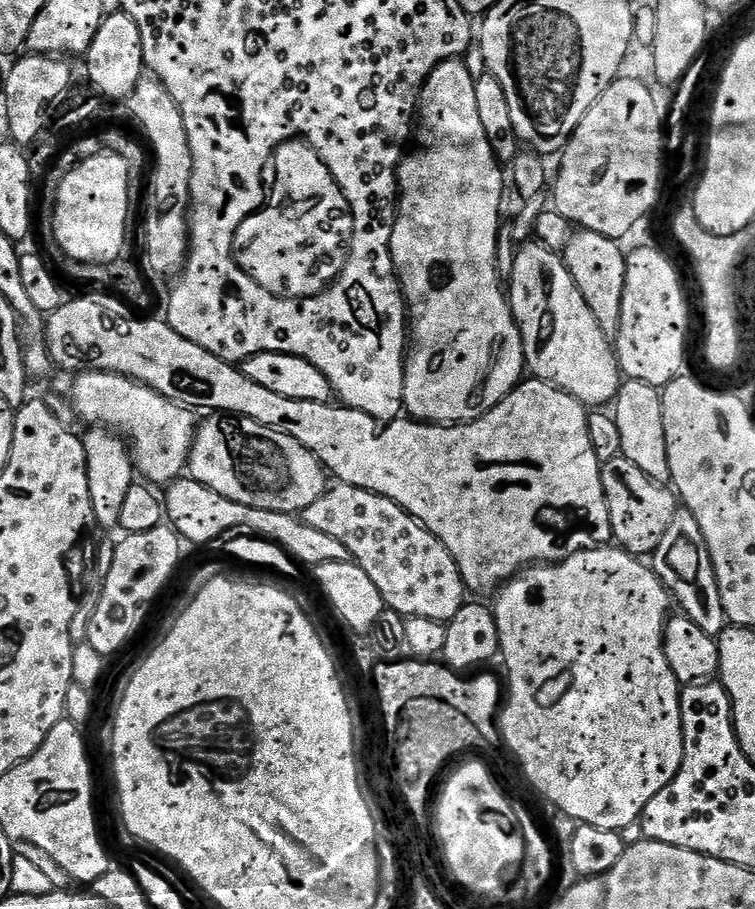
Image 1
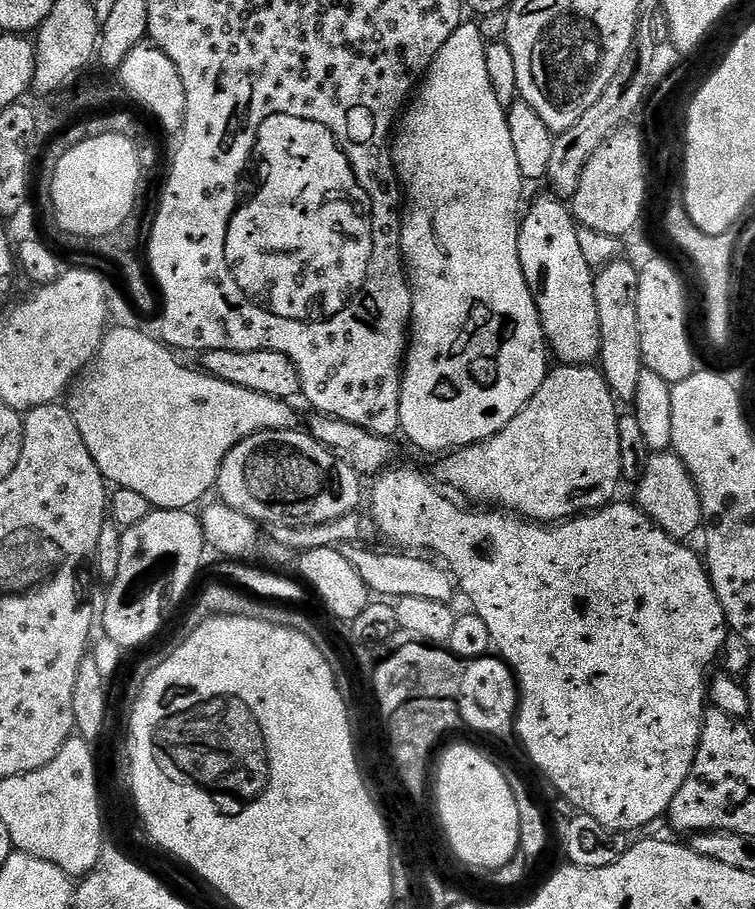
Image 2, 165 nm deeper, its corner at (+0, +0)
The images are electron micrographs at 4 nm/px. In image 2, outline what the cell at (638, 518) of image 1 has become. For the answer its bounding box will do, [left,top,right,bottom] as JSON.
[635,452,704,542]

